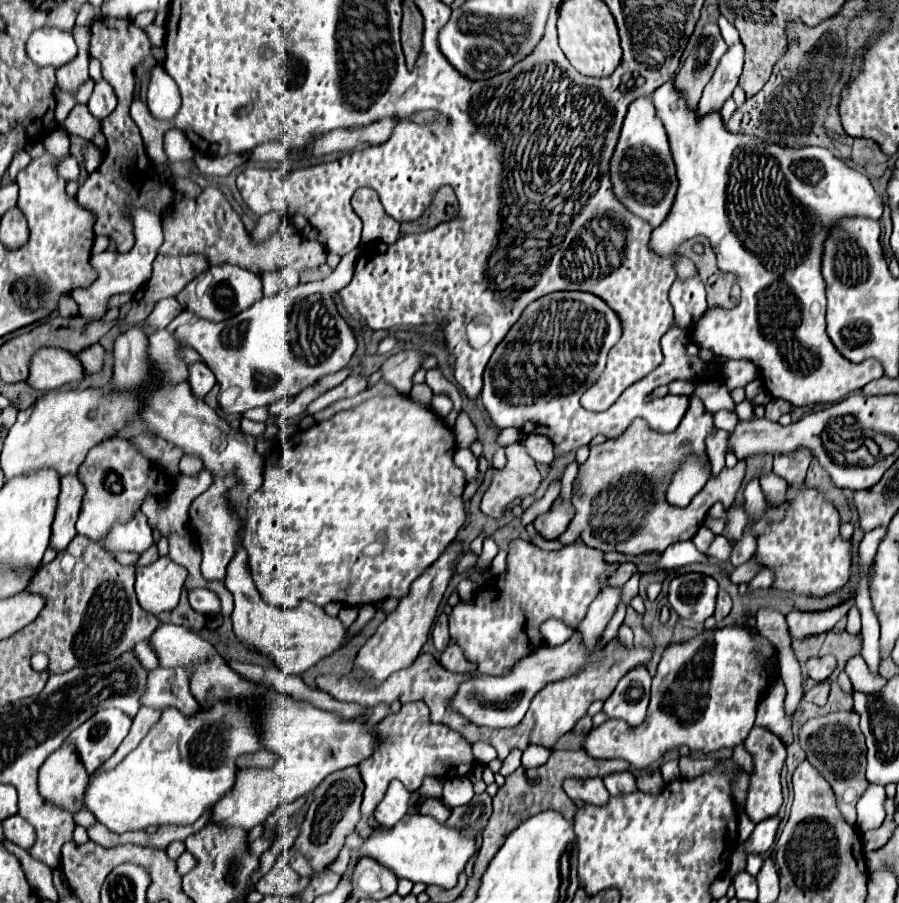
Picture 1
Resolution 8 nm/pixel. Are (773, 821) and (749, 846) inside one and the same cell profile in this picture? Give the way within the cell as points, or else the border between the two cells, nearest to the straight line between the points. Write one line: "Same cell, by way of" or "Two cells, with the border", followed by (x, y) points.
Same cell, by way of (759, 835), (752, 847)

